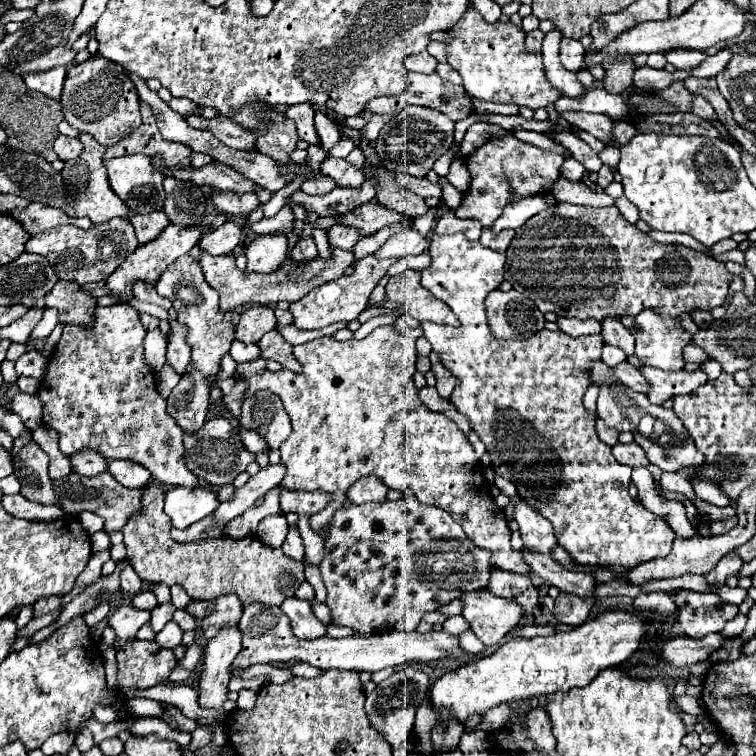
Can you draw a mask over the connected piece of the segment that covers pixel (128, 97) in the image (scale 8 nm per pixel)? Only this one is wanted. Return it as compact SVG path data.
M93 56L87 62L75 64L67 70L67 80L63 84L61 108L65 120L79 132L91 134L99 144L113 146L127 134L131 134L141 124L139 96L131 84L123 66L107 60L103 56Z

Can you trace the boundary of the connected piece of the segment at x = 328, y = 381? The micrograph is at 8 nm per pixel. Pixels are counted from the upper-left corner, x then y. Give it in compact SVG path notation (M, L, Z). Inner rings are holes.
M391 324L391 326L375 328L375 330L373 330L369 336L365 336L363 340L339 342L339 340L335 340L333 336L315 338L315 340L305 342L305 344L293 346L295 360L303 366L303 372L301 372L301 374L293 374L293 372L289 372L289 370L281 370L281 372L273 374L273 372L267 372L267 370L265 370L265 372L261 372L259 376L251 376L251 378L247 380L247 382L249 382L249 392L247 392L247 396L253 396L257 390L271 390L273 394L277 394L277 396L283 400L283 406L285 406L285 410L287 410L287 414L289 414L289 418L291 418L291 424L293 424L291 436L289 436L289 438L281 444L281 448L279 448L279 450L281 450L281 464L285 464L285 468L287 468L287 476L283 478L281 486L285 486L287 490L305 490L305 492L307 492L307 490L323 490L323 492L333 494L333 502L331 502L323 512L311 516L311 528L313 528L317 534L321 534L323 528L325 528L325 524L331 520L333 512L335 512L337 508L341 508L343 502L347 500L347 490L351 488L351 484L353 484L355 480L363 478L363 476L375 474L375 476L381 478L389 488L397 488L397 490L401 490L401 492L405 492L405 490L411 488L413 494L415 494L421 502L439 506L439 508L443 508L445 512L449 512L449 514L453 516L453 520L465 530L465 534L469 536L469 540L471 540L475 546L493 552L491 564L493 564L495 568L501 568L501 570L507 570L507 572L515 572L515 574L529 576L529 574L531 574L531 568L523 562L521 552L513 550L513 546L511 546L511 540L509 540L509 538L511 538L511 530L509 530L509 526L507 526L507 518L505 518L503 510L501 510L501 508L493 502L493 498L491 498L489 484L487 484L487 480L485 480L485 476L483 476L483 466L481 466L481 462L477 460L475 450L471 448L467 436L457 428L457 424L455 424L453 420L449 420L449 418L447 418L445 414L441 414L441 412L431 412L431 410L419 400L419 390L417 390L415 384L413 384L413 374L415 374L415 362L417 362L417 348L415 348L415 342L417 342L421 336L423 336L423 328L415 328L415 330L409 330L407 334L399 334L397 328Z

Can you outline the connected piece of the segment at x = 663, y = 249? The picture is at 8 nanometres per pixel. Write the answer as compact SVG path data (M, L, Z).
M559 202L557 208L535 214L519 230L515 230L507 248L505 280L511 282L513 290L535 300L541 312L555 312L559 318L573 316L583 320L605 320L609 316L637 316L641 310L655 310L661 316L679 316L691 310L713 310L727 302L733 276L727 272L723 262L717 262L703 252L689 250L685 246L653 244L647 234L631 226L621 216L617 206L591 208Z

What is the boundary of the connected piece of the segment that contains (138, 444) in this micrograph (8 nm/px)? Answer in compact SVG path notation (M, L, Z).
M117 304L111 308L95 310L95 326L65 326L55 352L49 358L47 374L41 380L37 396L43 402L43 422L59 432L59 448L65 456L79 452L81 448L93 448L105 458L125 458L145 466L151 476L165 486L195 488L199 478L185 466L183 430L165 412L165 400L157 392L157 380L153 370L145 362L143 338L147 330L139 320L139 312L129 304Z

